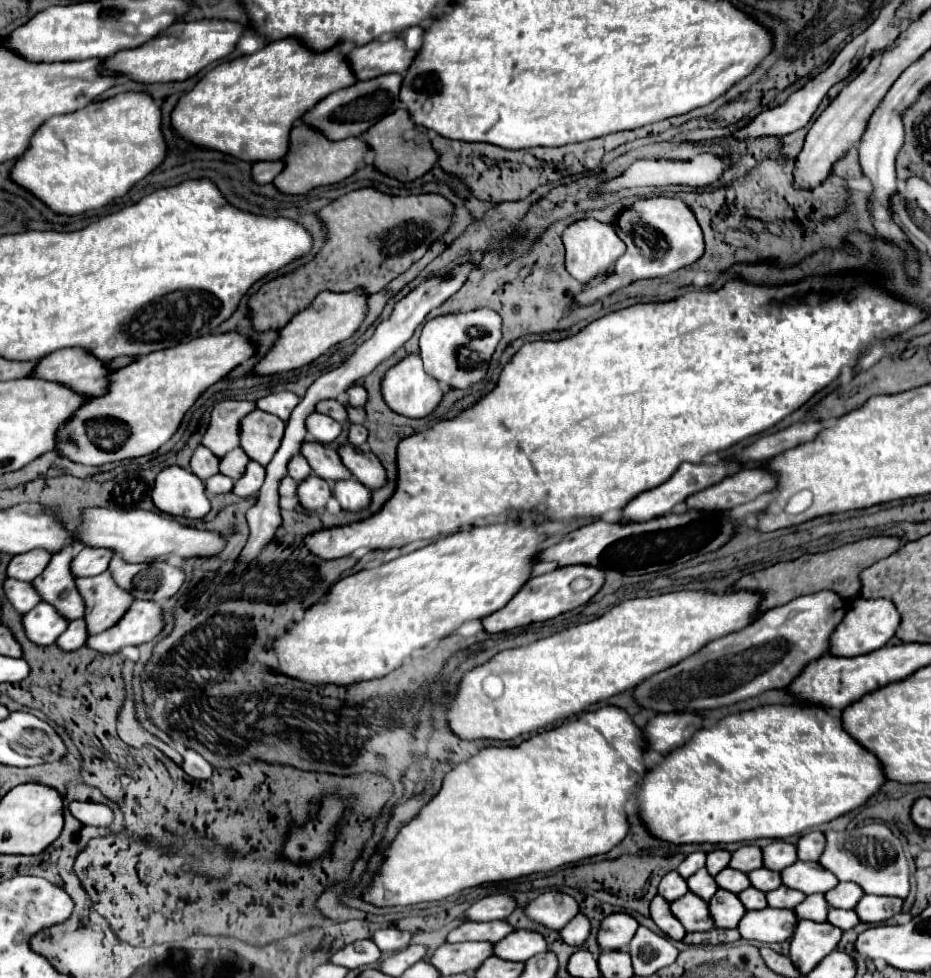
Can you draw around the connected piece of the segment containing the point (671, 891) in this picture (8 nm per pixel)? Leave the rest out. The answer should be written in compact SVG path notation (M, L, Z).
M669 872L667 876L663 876L661 884L659 884L659 896L667 898L667 902L675 902L677 898L685 896L689 890L687 890L687 884L683 878L679 878L677 872Z

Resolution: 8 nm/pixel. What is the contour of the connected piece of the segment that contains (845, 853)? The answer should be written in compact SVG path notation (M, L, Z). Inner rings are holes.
M873 822L851 832L825 832L825 848L819 864L835 874L839 882L853 882L861 886L865 894L897 898L905 898L909 894L909 864L905 860L903 846L885 824Z

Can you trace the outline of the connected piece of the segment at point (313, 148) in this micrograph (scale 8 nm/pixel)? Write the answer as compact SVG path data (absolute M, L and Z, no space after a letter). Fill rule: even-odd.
M297 122L297 126L293 126L293 130L289 134L289 150L283 156L285 168L273 180L273 184L283 194L307 194L309 190L313 190L317 186L335 184L335 182L341 182L343 178L351 176L355 172L357 164L363 162L367 152L369 152L369 148L365 142L361 142L361 138L329 142L325 136L311 130L307 124Z

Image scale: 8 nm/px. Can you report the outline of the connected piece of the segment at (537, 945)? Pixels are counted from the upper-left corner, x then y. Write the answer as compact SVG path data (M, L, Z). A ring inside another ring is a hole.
M513 930L493 946L493 956L509 962L527 962L539 952L547 952L547 944L541 934L531 930Z

